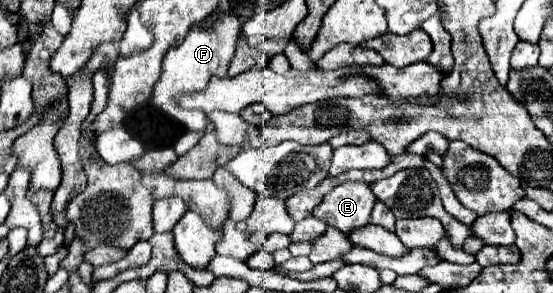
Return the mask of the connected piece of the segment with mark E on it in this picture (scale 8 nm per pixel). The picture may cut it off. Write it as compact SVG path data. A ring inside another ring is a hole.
M343 182L325 194L323 202L313 210L313 216L341 232L349 232L369 224L375 200L367 182Z

